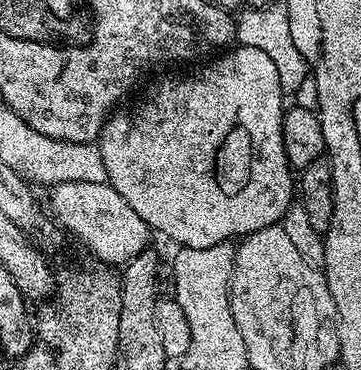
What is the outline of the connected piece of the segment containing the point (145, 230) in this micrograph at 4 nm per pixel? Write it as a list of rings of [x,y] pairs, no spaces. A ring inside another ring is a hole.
[[[60,182],[49,191],[49,213],[67,235],[75,234],[99,263],[110,268],[121,268],[131,262],[140,251],[151,245],[152,230],[135,210],[112,188],[109,182],[84,184],[83,182]]]

